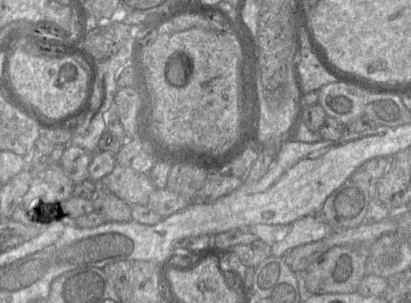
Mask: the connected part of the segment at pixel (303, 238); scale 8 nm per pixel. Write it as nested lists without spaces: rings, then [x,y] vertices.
[[[314,215],[305,216],[294,221],[287,235],[271,245],[271,255],[284,257],[291,249],[319,241],[333,232],[330,225],[317,220]]]

